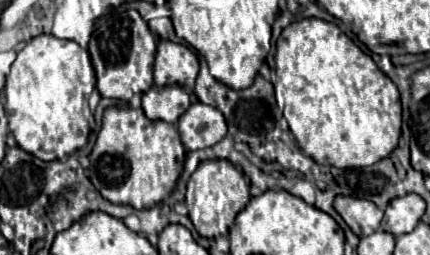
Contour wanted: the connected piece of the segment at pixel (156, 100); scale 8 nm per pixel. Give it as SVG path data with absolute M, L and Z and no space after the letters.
M174 85L174 87L152 87L142 95L142 109L148 119L156 121L166 121L166 123L176 123L180 115L190 107L190 95Z

